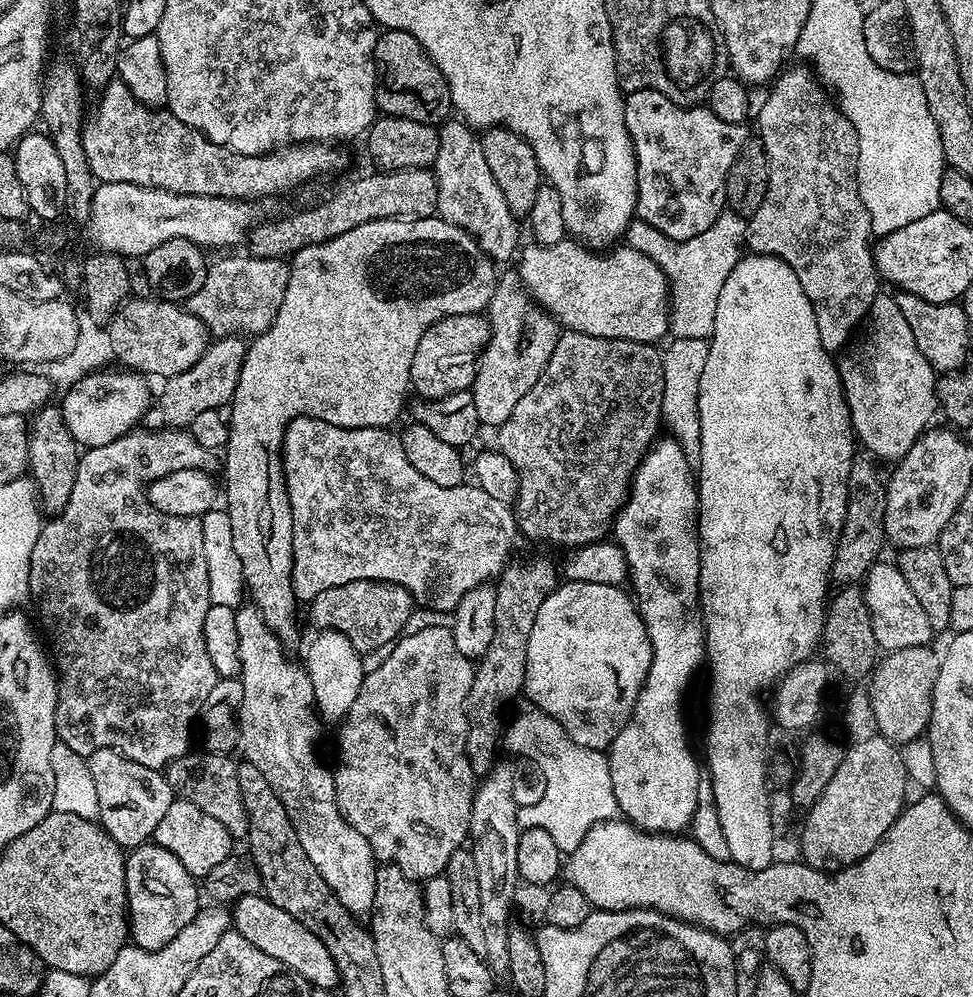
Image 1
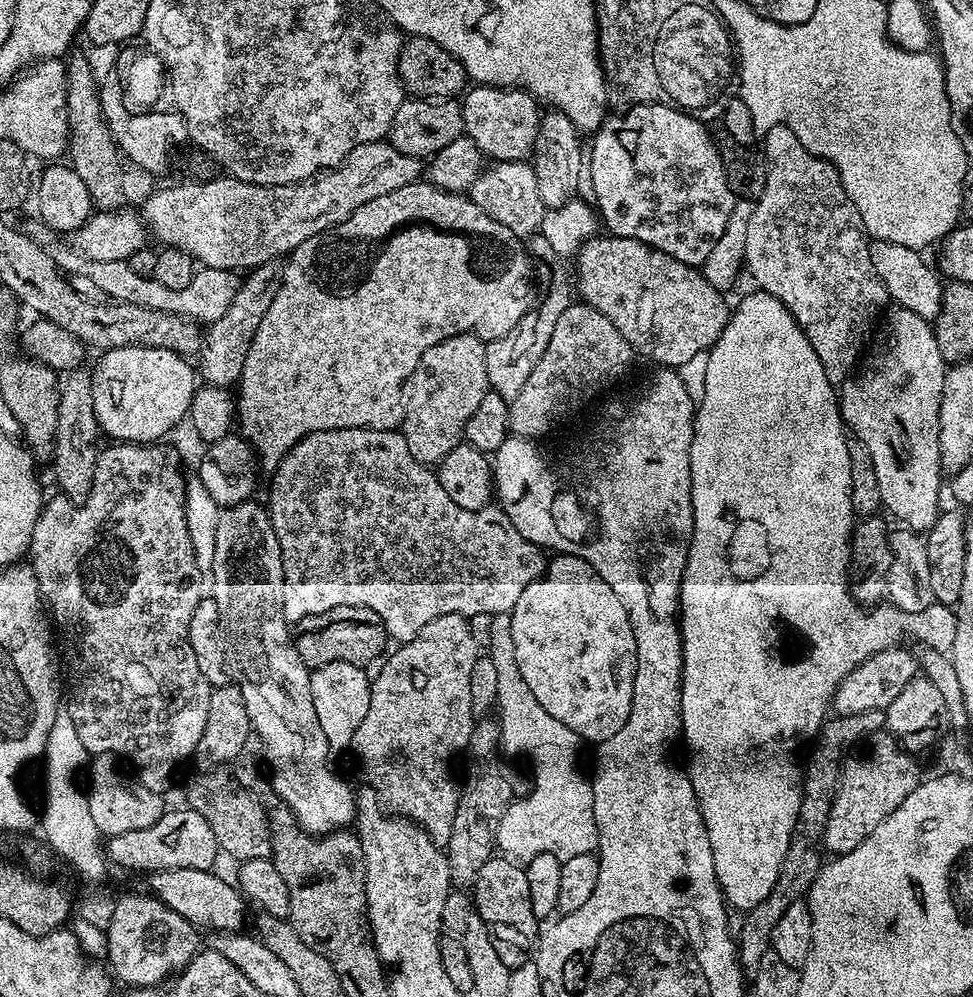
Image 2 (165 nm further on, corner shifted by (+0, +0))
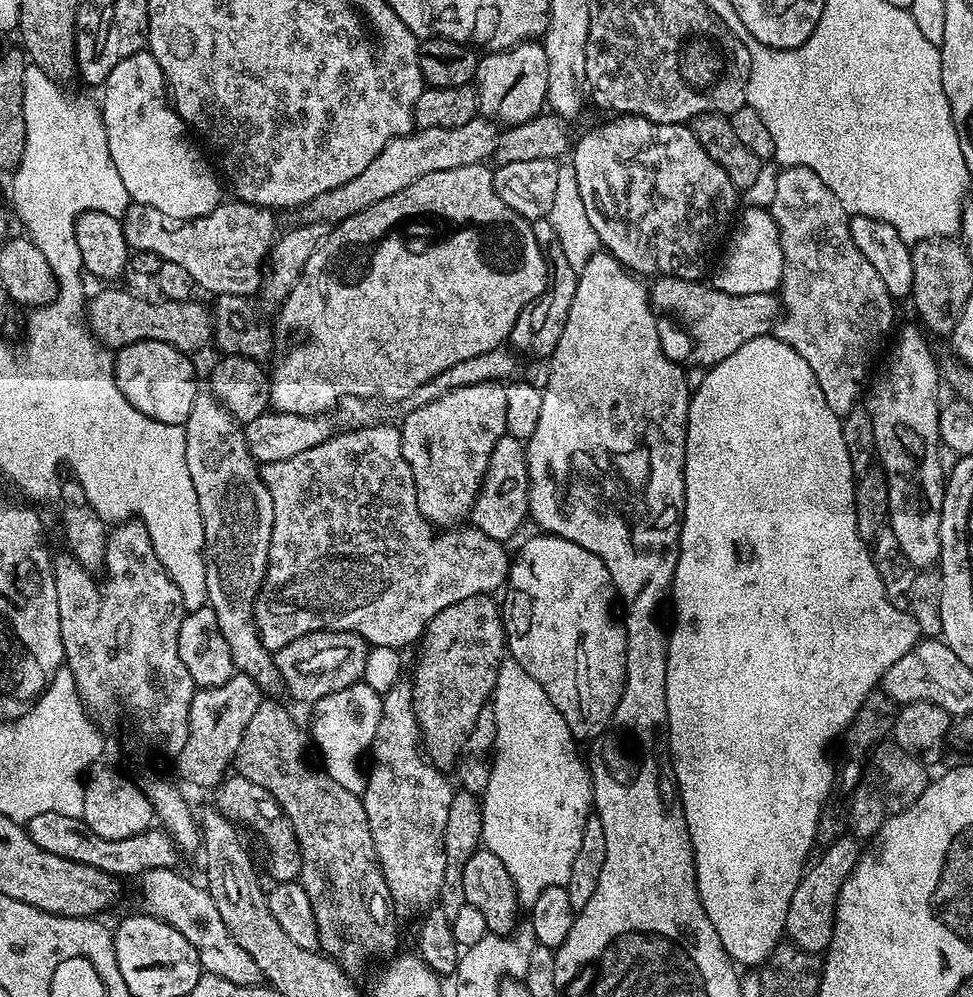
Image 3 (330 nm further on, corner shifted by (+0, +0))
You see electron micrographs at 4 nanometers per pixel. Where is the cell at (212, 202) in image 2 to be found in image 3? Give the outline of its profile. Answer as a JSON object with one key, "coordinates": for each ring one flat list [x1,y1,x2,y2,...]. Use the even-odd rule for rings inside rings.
{"coordinates":[[477,118,466,122,466,126,421,128,409,132,407,136,395,136,390,142,386,142,386,146,378,154,378,158,374,158,374,162,370,162,370,166,366,166,366,170,362,170,362,174,358,174,358,178,350,178,350,182,346,182,326,194,318,194,318,198,303,205,298,212,299,219,305,224,339,222,366,210,366,206,374,206,374,202,382,202,382,198,390,198,390,194,398,194,398,190,406,190,406,186,418,182,418,178,426,178,426,174,434,174,438,170,454,170,458,166,470,166,487,161,496,148,497,135,498,128,493,121,487,118]]}

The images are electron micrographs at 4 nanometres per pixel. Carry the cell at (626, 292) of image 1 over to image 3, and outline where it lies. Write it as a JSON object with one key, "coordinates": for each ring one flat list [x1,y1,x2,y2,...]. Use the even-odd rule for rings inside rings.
{"coordinates":[[673,276,653,279,650,284,650,299,657,313,669,312,670,315,677,316,682,323,688,324,688,336,692,339,692,356,696,359,693,361,700,366,722,362,722,358,730,358,730,354,746,346,746,342,769,335,782,312,779,295,771,292,735,296,713,288,708,282,683,280]]}

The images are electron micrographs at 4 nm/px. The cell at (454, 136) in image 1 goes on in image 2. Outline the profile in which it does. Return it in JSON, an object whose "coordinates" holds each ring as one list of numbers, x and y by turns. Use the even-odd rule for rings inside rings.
{"coordinates":[[522,160,489,163,472,184,470,198,482,206,482,210,486,210,494,222,502,222,502,226,514,230,516,236,527,238,540,231,546,209,542,197,538,195,538,178,534,178,531,163]]}

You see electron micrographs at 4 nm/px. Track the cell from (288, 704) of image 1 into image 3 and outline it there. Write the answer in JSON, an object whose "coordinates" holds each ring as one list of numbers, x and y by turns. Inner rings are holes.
{"coordinates":[[197,391,194,410,182,425,186,434,186,470,190,470,190,482,194,482,194,494,198,494,198,510,204,527,204,565,206,566,207,607,214,610,222,638,230,645,230,654,236,663,237,672,245,672,261,689,277,687,280,675,276,669,273,653,260,641,254,619,254,601,260,593,270,558,270,538,274,530,274,502,270,502,270,490,260,477,258,462,246,446,246,438,240,421,222,406,211,391]]}

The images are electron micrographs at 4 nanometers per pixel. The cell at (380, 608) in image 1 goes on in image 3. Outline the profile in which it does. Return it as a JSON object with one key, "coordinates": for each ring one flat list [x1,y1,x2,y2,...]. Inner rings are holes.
{"coordinates":[[311,632,302,638,294,638,294,642,286,642,286,646,274,653,280,684,288,687,288,692,294,699,301,700,307,706,315,705,326,694,334,694,346,686,363,681,369,647,368,641,353,632]]}

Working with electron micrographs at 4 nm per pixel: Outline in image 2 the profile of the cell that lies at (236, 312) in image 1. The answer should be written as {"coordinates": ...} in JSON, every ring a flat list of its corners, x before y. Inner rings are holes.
{"coordinates":[[71,243,51,245,52,257,61,272,71,275,86,275,98,286,98,290,109,301,118,304,146,306,150,310,166,310,166,314,178,314,187,320,195,320,201,326,212,324,226,310,230,310,230,302,234,302,234,294,240,289,241,281,236,280,237,273,226,268,201,267,194,274,190,286,183,290,170,290,162,286,162,282,153,280,151,275,139,272,135,263,119,260,118,262,94,262,87,260]]}

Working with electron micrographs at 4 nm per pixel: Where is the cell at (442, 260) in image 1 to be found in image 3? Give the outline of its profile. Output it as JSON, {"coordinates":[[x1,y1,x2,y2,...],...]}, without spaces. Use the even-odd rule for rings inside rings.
{"coordinates":[[487,163,458,166,454,170,438,170,434,174,426,174,426,178,418,178,406,190,398,190,398,194,390,194,390,198,382,198,382,202,374,202,374,206,366,206,358,214,339,221,326,239,320,243,318,250,310,254,310,262,300,271,294,290,279,305,280,320,288,328,297,328,308,335,308,341,292,348,273,368,270,368,272,382,271,407,277,412,286,414,302,414,316,416,319,412,331,412,341,400,348,396,356,396,365,402,371,396,381,396,384,400,405,400,411,398,418,386,430,382,438,374,458,366,458,362,466,362,466,358,474,358,474,354,486,354,490,350,501,347,511,337,514,322,518,322,518,314,534,298,544,293,549,278,548,265,544,263,544,255,539,242,534,238,532,221,522,214,510,210,502,198,494,190,492,181,493,169]]}

